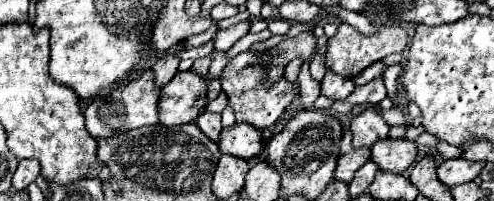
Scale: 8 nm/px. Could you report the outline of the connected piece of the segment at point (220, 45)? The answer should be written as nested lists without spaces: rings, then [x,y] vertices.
[[[240,22],[228,30],[220,30],[216,36],[214,36],[214,50],[218,52],[226,52],[236,40],[240,40],[244,34],[248,34],[248,28],[250,28],[250,22]]]

